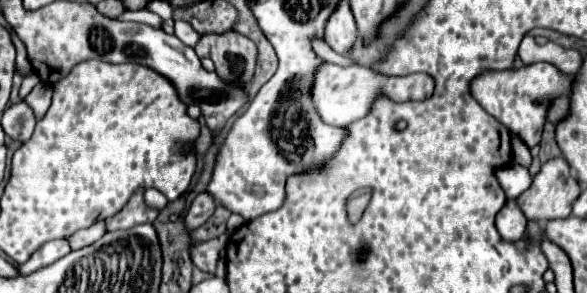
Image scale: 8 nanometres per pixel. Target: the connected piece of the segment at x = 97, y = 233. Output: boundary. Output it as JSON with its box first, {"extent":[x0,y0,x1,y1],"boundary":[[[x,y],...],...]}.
{"extent":[68,221,106,249],"boundary":[[[98,221],[98,223],[94,223],[92,227],[80,229],[80,231],[76,231],[74,235],[70,235],[70,237],[68,237],[68,243],[70,243],[72,249],[82,249],[82,247],[88,247],[88,245],[96,243],[104,233],[106,233],[104,221]]]}

